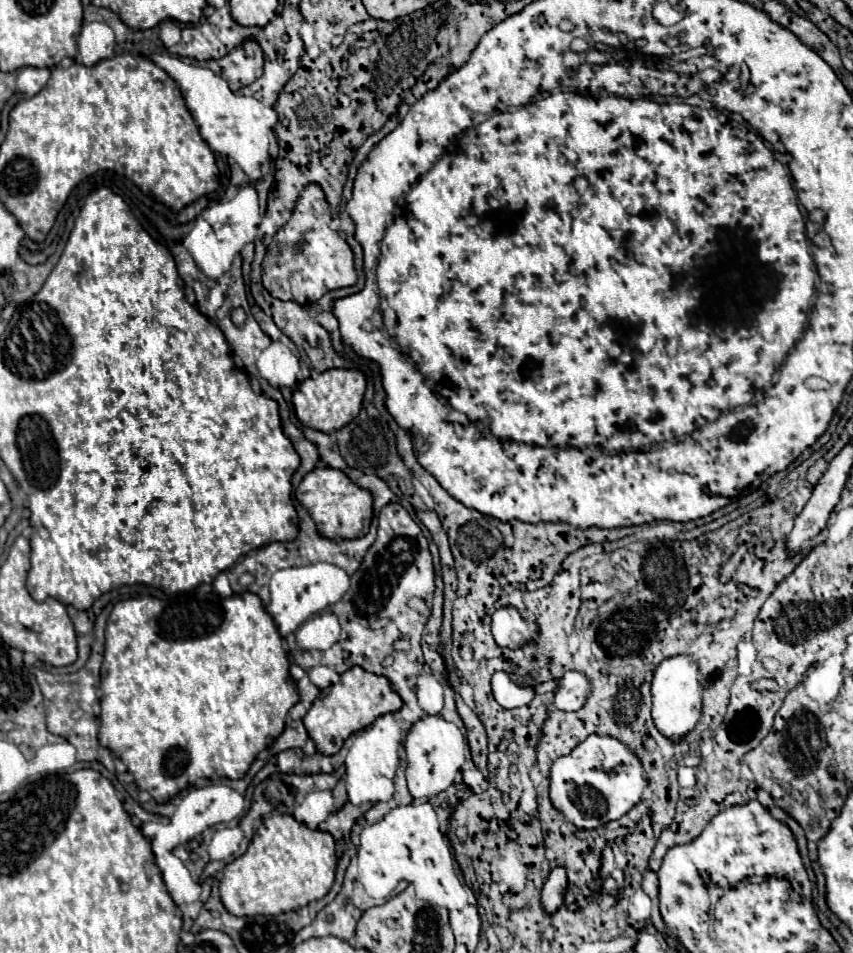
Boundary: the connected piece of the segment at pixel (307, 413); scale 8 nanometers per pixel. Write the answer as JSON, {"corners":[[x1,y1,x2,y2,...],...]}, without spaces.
{"corners":[[331,369,319,373,317,379,305,379,301,383,301,391,293,391,293,409,297,419,311,429,333,433,345,427,355,415,359,415,361,401,365,393,365,375,353,369]]}

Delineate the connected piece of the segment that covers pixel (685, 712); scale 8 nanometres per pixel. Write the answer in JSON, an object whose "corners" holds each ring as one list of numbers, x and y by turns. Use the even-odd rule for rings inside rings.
{"corners":[[677,655,671,659,665,659,657,669,651,685,653,695,653,723,659,729,663,737,667,737,673,743,679,743,693,727,697,725,701,717,701,693,703,687,699,685,699,669,695,659,687,655]]}

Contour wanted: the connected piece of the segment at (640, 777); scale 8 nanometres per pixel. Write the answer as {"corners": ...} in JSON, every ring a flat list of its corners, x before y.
{"corners":[[589,735,569,755,559,757,551,765,549,799,577,829,597,829,631,811,631,807,641,801,645,787,643,767,627,745,613,737]]}

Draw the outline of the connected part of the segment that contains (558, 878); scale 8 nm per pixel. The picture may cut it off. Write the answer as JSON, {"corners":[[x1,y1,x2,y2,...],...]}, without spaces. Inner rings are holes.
{"corners":[[561,867,551,869,551,873,543,885,543,891,541,891,541,905,543,905,543,911,547,915,553,915,561,907,565,889,567,889,565,869,561,869]]}

